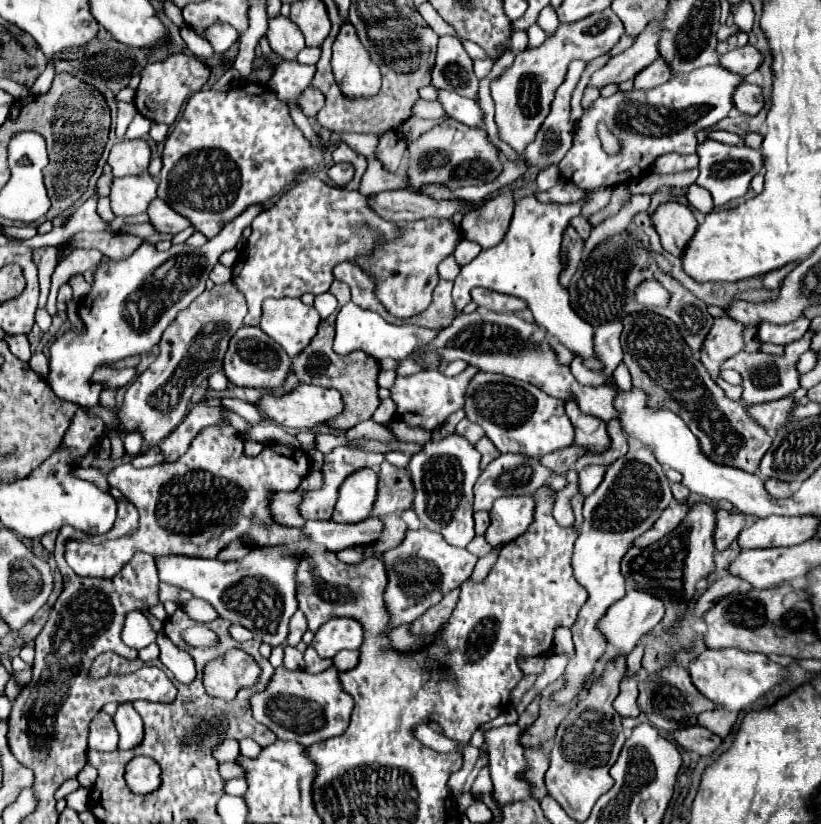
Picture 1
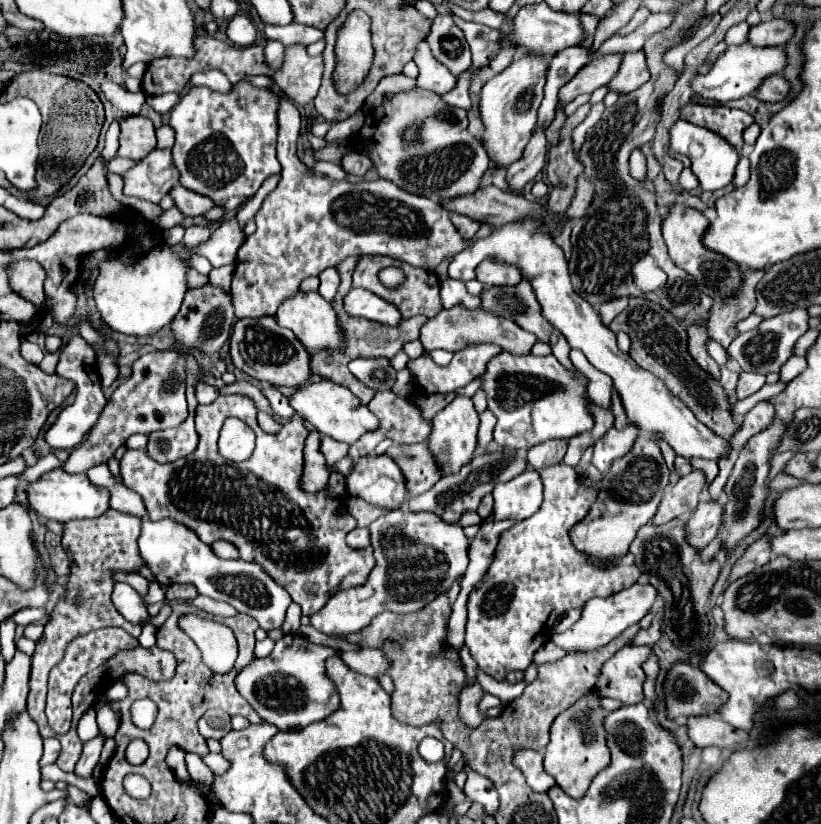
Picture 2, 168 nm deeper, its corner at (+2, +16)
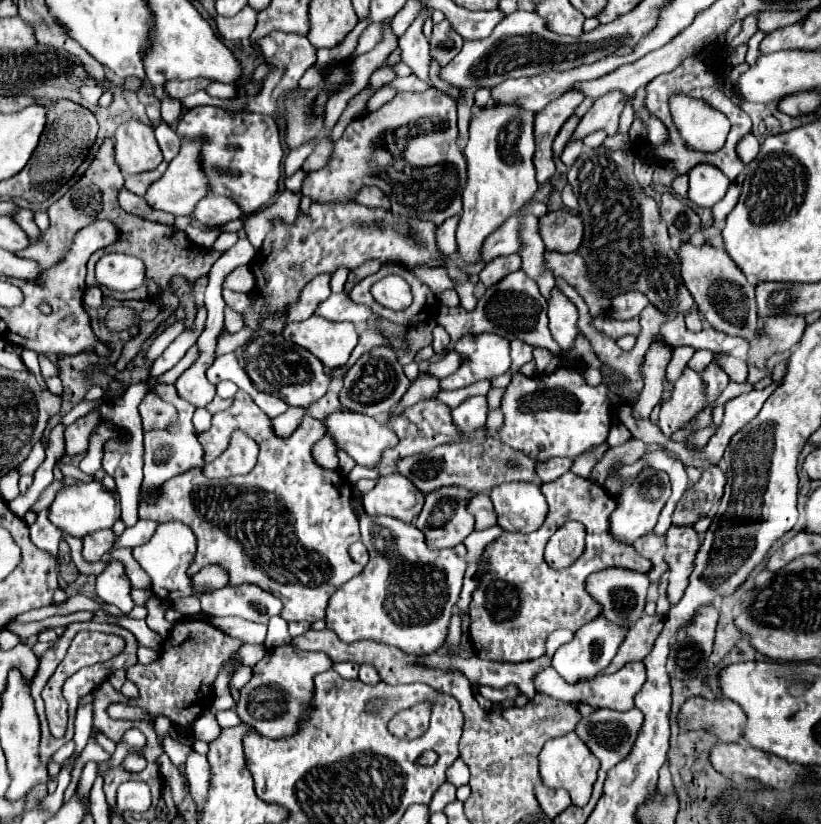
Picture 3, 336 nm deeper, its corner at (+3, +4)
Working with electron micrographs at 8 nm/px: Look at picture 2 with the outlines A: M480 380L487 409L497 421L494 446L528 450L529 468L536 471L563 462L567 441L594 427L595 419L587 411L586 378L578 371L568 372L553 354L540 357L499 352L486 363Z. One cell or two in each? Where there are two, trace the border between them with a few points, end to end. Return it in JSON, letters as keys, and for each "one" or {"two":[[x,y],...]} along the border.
{"A":{"two":[[567,440],[560,438],[548,439],[527,449]]}}

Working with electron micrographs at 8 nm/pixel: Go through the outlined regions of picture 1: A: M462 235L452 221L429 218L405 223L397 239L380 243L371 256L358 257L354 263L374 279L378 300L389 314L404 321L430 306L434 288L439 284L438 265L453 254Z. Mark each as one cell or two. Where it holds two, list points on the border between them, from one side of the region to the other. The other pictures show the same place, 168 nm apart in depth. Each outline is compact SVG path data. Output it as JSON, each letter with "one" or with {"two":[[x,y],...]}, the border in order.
{"A":"one"}

